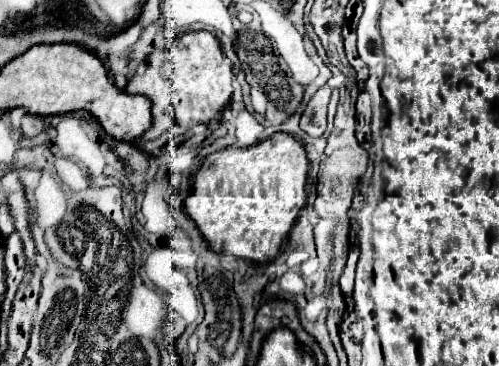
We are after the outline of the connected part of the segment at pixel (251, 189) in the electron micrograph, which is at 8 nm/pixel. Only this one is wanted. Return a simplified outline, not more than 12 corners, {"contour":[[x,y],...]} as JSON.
{"contour":[[290,133],[204,159],[186,213],[216,253],[270,263],[306,205]]}

